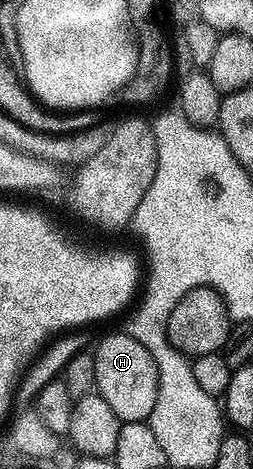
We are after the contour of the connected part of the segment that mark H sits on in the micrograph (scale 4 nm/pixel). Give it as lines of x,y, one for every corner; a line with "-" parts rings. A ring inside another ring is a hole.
127,332
121,334
108,334
100,343
97,344
96,350
92,354
94,360
94,372
96,373
96,389
95,393
102,396
102,400
106,400
106,404
110,404
110,408
114,408
114,412
120,417
121,423
126,422
147,422
148,418
154,412
154,404
158,400
158,388
160,381
158,380
158,364
154,364
154,356
150,356
150,352
138,340
134,340
132,335

